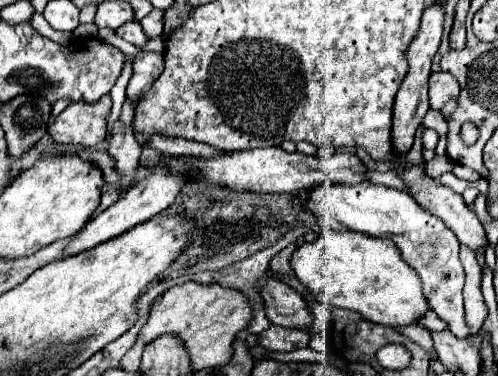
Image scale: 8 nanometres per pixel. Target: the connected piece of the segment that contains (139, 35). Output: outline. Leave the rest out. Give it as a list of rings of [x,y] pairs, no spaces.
[[[138,21],[122,25],[120,29],[116,29],[116,35],[122,37],[124,41],[136,45],[136,47],[144,47],[148,43],[148,35],[144,33],[144,29],[142,29],[142,25]]]

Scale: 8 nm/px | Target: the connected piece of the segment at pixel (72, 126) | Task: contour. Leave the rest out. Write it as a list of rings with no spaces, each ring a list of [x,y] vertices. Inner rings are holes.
[[[104,95],[96,103],[70,103],[50,125],[48,133],[58,145],[82,145],[96,147],[106,139],[110,95]]]

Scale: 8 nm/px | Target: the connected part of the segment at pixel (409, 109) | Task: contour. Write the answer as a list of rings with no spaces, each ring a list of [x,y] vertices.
[[[430,3],[430,7],[422,15],[418,37],[408,47],[408,73],[406,73],[406,77],[404,77],[404,81],[402,81],[402,85],[396,93],[396,101],[394,101],[392,143],[394,143],[394,149],[398,153],[410,151],[410,147],[414,143],[414,135],[416,135],[418,127],[422,125],[422,117],[428,111],[428,77],[430,77],[432,57],[436,55],[436,51],[440,47],[442,27],[444,27],[444,5],[432,5]]]

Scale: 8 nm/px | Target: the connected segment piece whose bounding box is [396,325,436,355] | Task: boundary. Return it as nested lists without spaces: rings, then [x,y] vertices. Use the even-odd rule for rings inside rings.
[[[414,325],[414,327],[396,327],[396,331],[404,333],[404,335],[410,337],[414,343],[422,345],[426,351],[430,351],[430,353],[436,355],[436,351],[434,351],[434,341],[432,341],[432,333],[430,333],[424,325]]]

